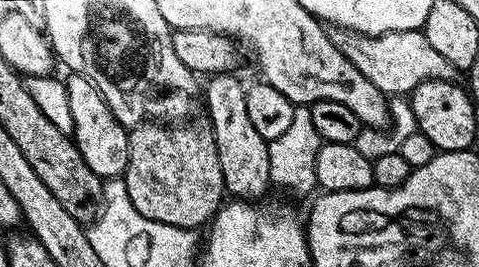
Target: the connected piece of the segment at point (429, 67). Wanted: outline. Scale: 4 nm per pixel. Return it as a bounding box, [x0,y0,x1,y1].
[328,26,460,96]

